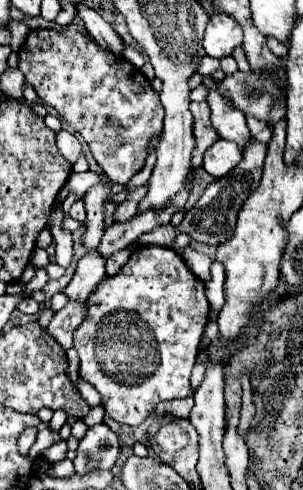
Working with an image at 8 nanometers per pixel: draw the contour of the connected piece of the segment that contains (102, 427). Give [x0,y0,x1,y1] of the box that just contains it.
[73,424,119,474]

